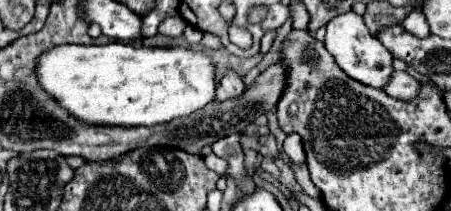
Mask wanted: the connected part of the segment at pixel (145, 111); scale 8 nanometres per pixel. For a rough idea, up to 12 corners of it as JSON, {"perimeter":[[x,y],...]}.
{"perimeter":[[66,44],[40,86],[74,118],[154,126],[214,100],[188,46]]}

